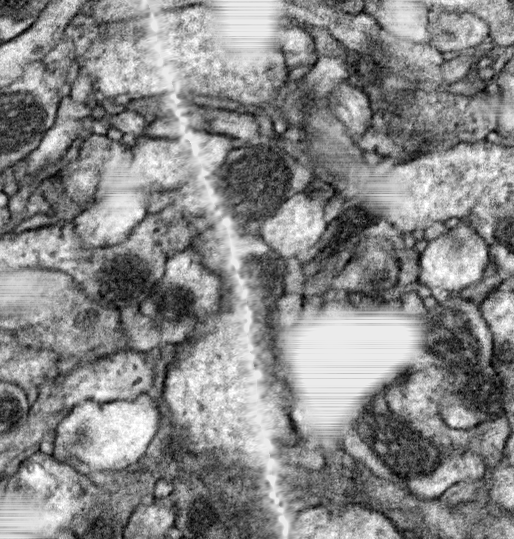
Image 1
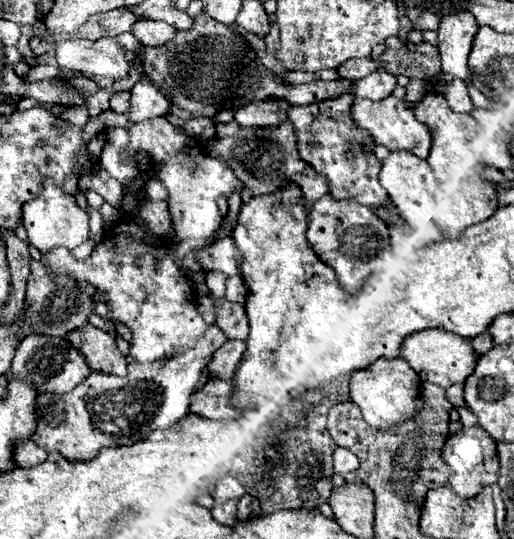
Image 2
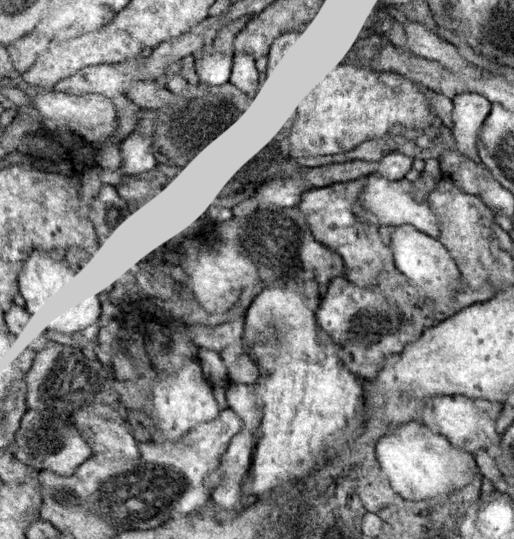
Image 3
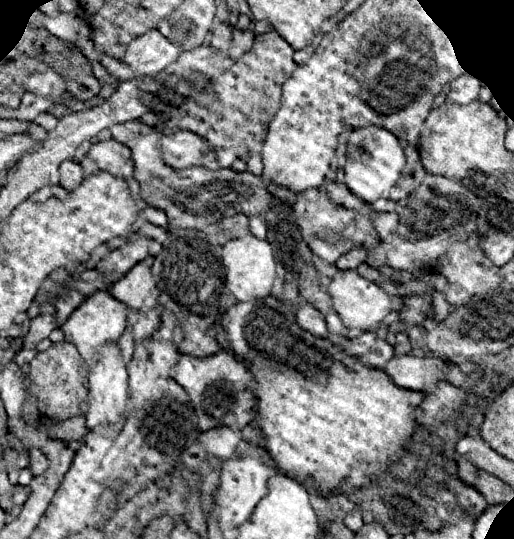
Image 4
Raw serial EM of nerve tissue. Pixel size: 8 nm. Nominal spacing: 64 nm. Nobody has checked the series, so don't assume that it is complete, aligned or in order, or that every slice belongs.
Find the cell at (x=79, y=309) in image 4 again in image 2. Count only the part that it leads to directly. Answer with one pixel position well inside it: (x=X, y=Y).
(x=388, y=123)

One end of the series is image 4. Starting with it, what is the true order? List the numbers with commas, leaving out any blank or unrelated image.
4, 1, 3, 2

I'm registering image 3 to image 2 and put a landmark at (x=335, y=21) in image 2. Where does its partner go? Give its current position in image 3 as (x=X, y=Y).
(x=352, y=105)

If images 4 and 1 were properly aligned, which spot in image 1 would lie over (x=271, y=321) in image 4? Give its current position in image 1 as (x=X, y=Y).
(x=264, y=278)

